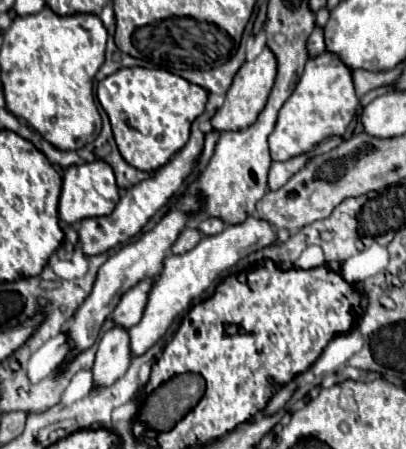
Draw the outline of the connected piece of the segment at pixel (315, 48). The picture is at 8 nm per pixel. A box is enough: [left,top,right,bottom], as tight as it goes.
[307,26,325,56]

